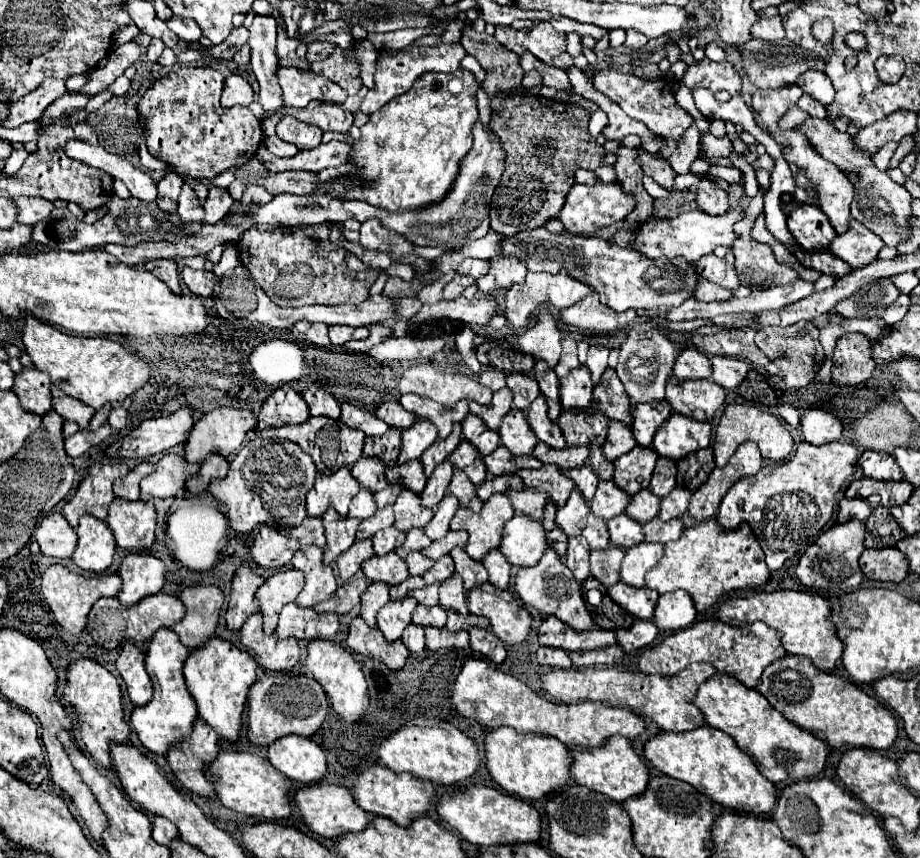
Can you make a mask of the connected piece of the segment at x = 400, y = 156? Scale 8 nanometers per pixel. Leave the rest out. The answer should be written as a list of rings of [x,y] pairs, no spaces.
[[[459,69],[457,73],[425,73],[421,75],[415,83],[413,83],[413,89],[409,89],[405,95],[401,97],[395,97],[393,101],[389,101],[389,105],[385,105],[385,109],[379,109],[377,113],[369,115],[369,121],[367,125],[361,127],[361,139],[357,143],[353,143],[353,151],[349,155],[349,161],[351,163],[357,163],[361,165],[361,171],[357,173],[357,177],[363,177],[367,179],[371,185],[369,187],[351,187],[347,197],[343,199],[361,199],[361,201],[367,201],[371,205],[377,205],[377,207],[383,207],[387,211],[399,211],[399,209],[415,209],[415,207],[421,207],[421,205],[429,205],[431,201],[439,201],[445,197],[445,193],[449,191],[455,175],[457,175],[457,163],[467,155],[467,151],[471,149],[471,131],[473,131],[473,125],[477,123],[477,91],[479,91],[479,81],[469,73],[469,71],[463,71]]]

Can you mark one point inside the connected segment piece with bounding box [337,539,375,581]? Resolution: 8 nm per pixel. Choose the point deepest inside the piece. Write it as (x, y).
(349, 563)

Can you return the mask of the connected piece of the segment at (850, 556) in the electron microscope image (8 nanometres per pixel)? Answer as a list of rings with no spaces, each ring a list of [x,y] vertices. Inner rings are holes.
[[[841,499],[839,503],[839,517],[837,521],[841,525],[829,527],[825,533],[817,537],[815,543],[809,545],[809,549],[801,555],[797,565],[797,577],[803,585],[815,591],[833,591],[833,593],[847,593],[855,589],[863,581],[863,573],[859,569],[859,557],[865,549],[865,521],[871,513],[871,507],[867,501],[861,499]],[[853,519],[853,521],[849,521]]]

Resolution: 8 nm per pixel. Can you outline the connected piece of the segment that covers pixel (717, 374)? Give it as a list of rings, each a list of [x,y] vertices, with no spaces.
[[[711,357],[711,365],[713,365],[711,379],[725,389],[735,389],[749,373],[749,365],[733,357]]]

